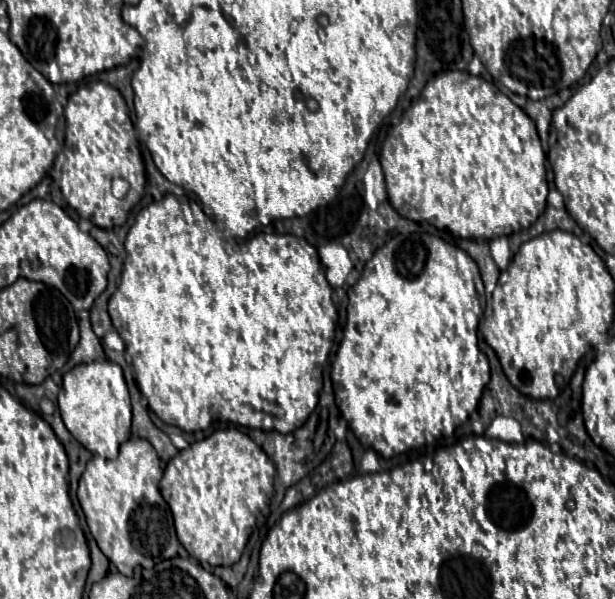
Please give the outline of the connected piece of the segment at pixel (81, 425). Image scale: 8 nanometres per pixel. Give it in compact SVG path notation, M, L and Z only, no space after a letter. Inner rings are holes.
M104 359L92 363L80 363L64 373L62 389L58 395L58 409L66 429L92 453L114 459L120 443L130 437L132 407L128 387L120 365Z

